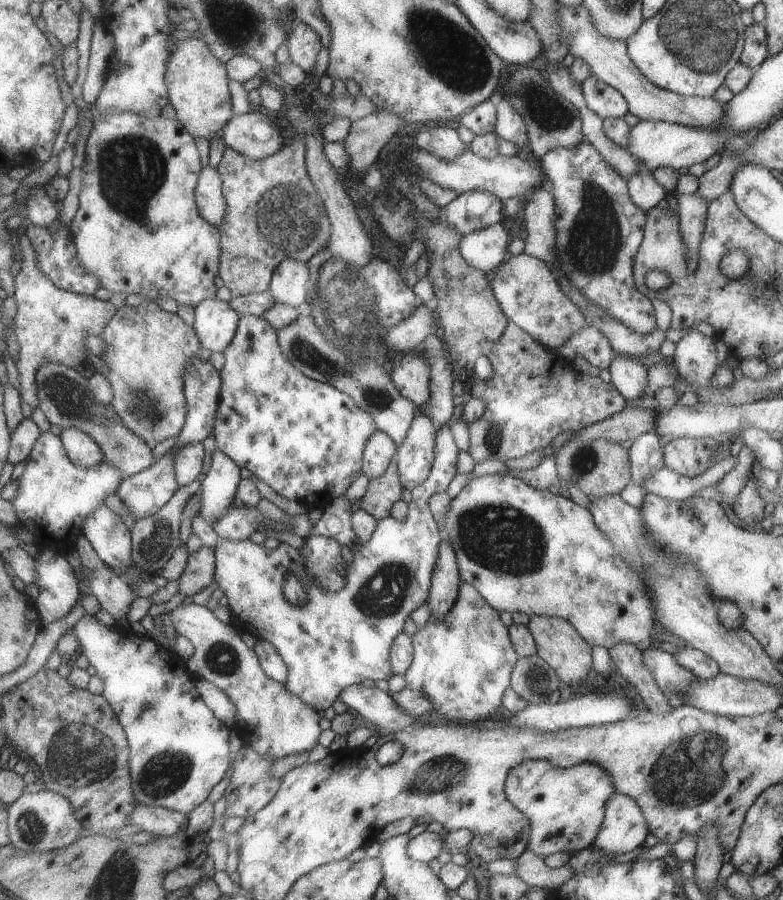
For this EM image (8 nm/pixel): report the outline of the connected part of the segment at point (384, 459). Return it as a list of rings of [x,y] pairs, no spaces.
[[[375,429],[362,452],[362,473],[369,479],[381,476],[388,462],[394,458],[396,446],[390,436]]]

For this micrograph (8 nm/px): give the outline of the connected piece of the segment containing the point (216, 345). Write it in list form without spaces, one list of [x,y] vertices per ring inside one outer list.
[[[207,299],[196,308],[194,329],[202,346],[212,353],[224,353],[234,341],[241,320],[230,301]]]

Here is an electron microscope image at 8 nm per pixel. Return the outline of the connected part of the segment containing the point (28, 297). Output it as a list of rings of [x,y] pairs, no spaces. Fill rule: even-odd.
[[[24,234],[18,245],[23,254],[22,268],[15,276],[15,302],[17,313],[13,329],[19,344],[16,366],[22,382],[22,400],[34,410],[40,406],[38,372],[47,363],[61,363],[78,369],[89,362],[87,336],[101,335],[117,310],[109,301],[93,295],[80,295],[60,289],[38,265],[34,242]]]

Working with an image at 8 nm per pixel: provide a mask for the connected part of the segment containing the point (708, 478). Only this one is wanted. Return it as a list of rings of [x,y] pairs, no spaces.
[[[729,455],[725,460],[710,466],[705,472],[693,478],[675,474],[669,467],[664,466],[644,481],[643,490],[664,499],[689,500],[695,498],[695,494],[705,486],[717,484],[721,477],[734,467],[735,463],[736,456]]]

